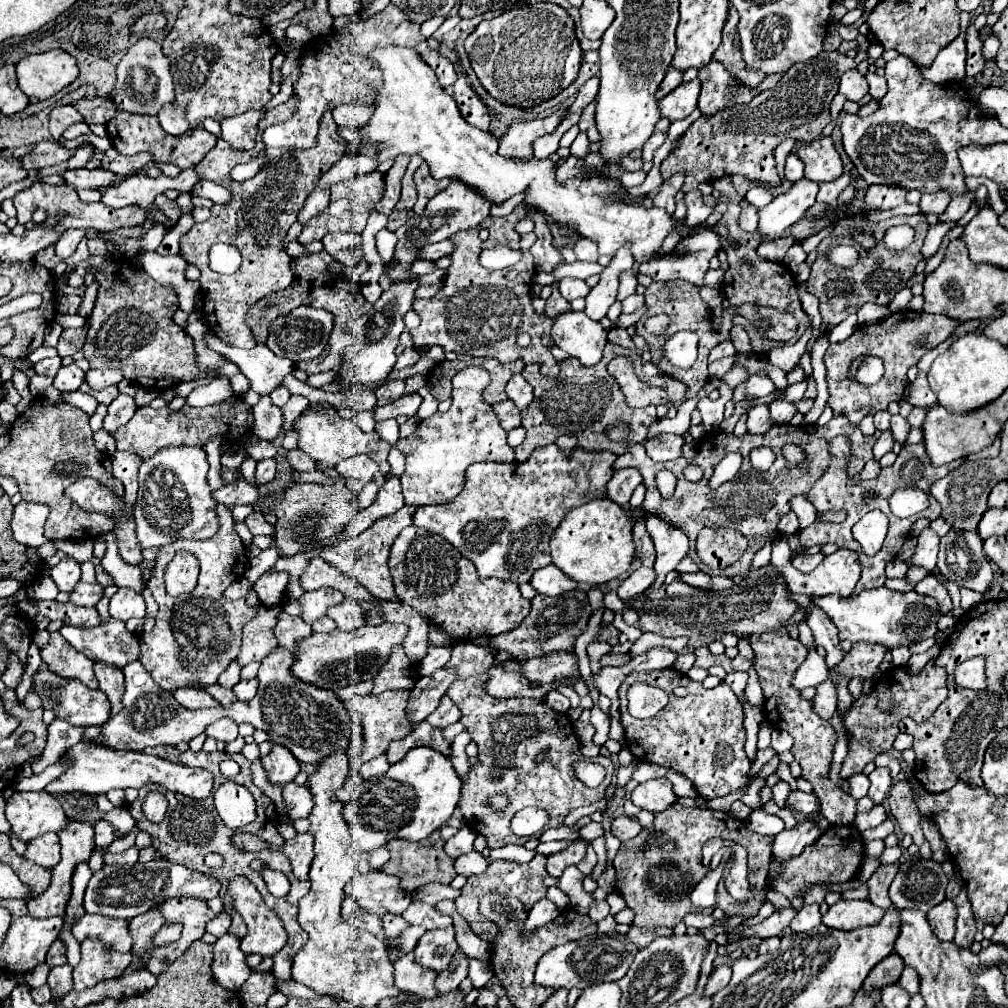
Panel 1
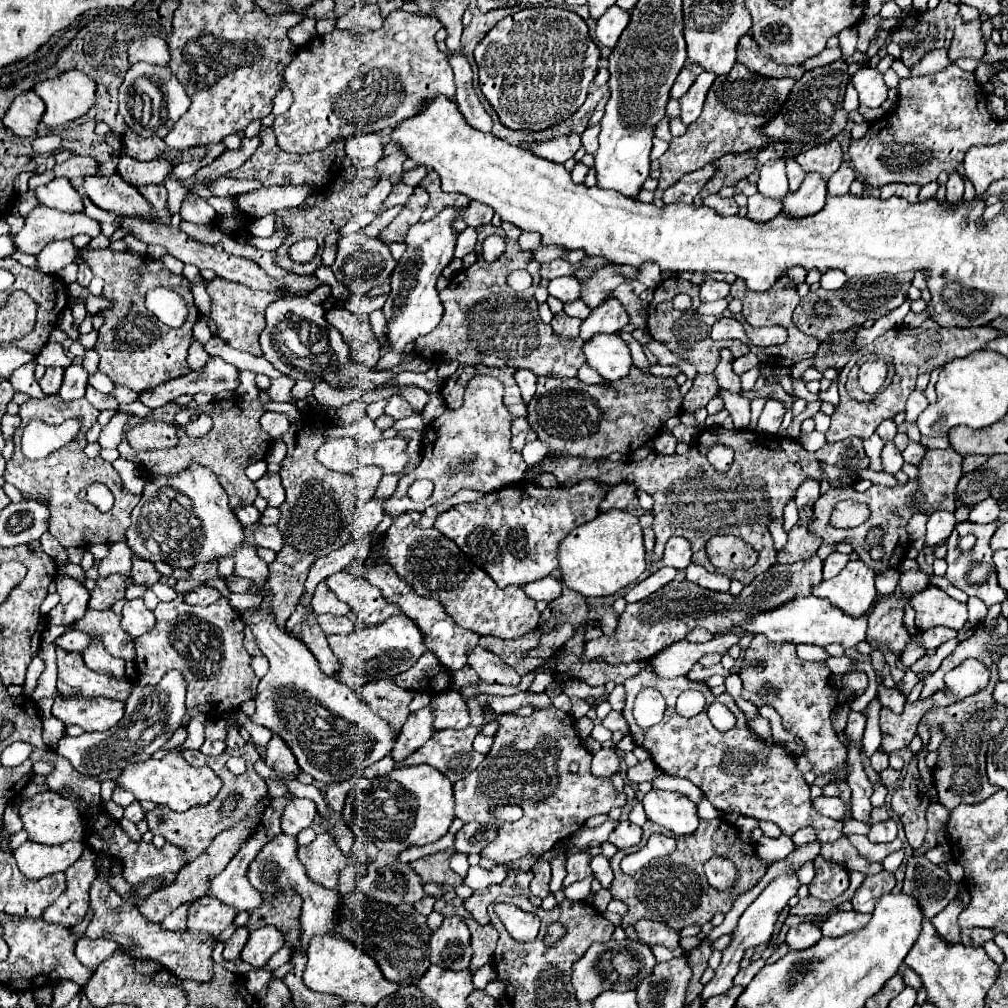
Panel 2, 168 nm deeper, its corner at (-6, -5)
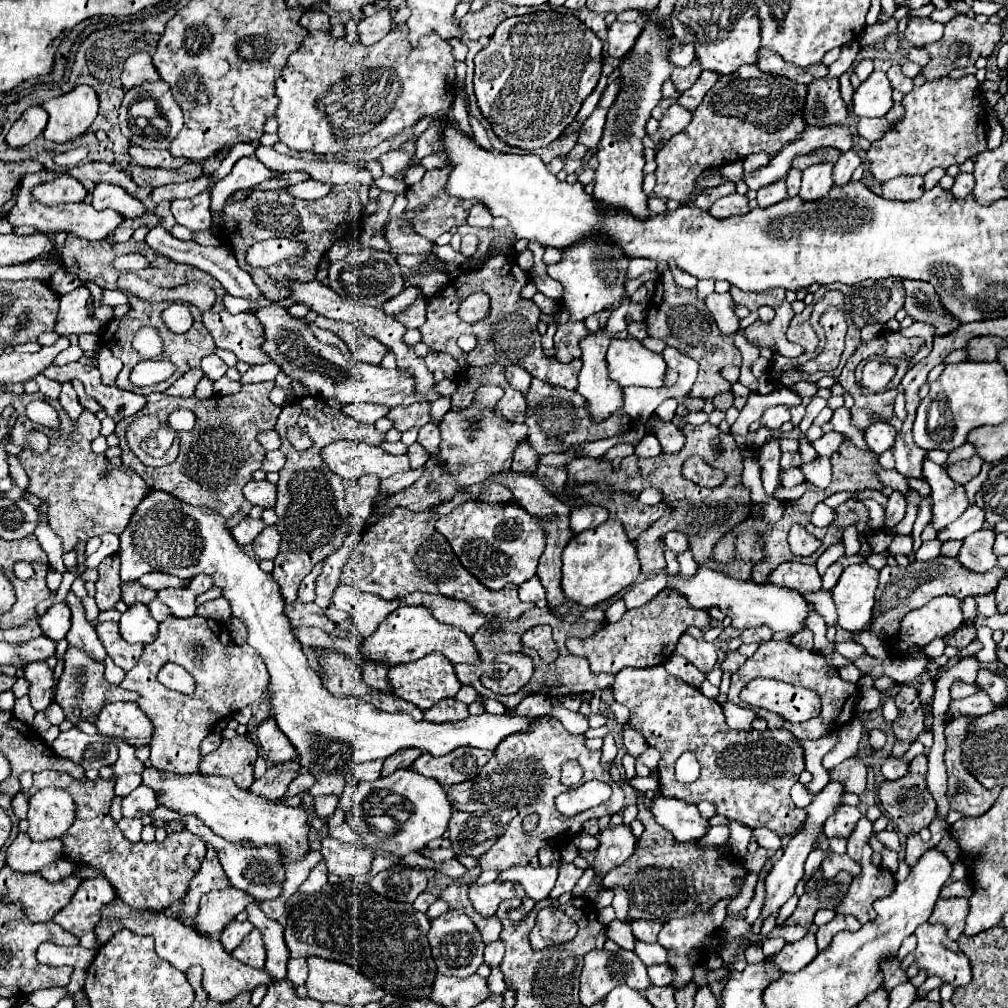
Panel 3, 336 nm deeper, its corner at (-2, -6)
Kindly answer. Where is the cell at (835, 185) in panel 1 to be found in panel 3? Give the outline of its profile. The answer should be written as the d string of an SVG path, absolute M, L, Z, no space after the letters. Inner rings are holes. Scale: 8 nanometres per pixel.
M845 151L841 153L839 161L835 163L835 169L833 169L833 177L835 177L835 183L837 185L845 185L851 181L851 175L853 171L861 165L861 157L857 151Z

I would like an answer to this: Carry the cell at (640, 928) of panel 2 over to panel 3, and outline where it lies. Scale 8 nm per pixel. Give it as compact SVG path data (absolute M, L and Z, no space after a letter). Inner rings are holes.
M631 921L631 929L633 929L633 935L639 941L655 943L657 941L657 933L661 929L661 923L657 923L657 921Z

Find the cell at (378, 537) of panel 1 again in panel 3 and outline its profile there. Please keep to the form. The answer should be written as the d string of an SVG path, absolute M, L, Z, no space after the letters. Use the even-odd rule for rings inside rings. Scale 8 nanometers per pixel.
M413 593L413 595L403 597L401 601L407 605L429 607L433 617L437 617L437 621L459 627L467 635L473 635L479 627L485 625L485 617L481 613L473 611L473 607L469 607L469 603L465 603L465 601L455 601L455 599L431 595L431 593Z

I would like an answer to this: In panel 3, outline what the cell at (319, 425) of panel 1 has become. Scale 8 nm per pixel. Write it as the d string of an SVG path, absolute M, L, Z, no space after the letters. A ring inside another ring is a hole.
M337 441L327 445L323 449L323 459L335 475L351 481L367 473L387 479L395 473L411 469L407 455L395 457L381 447L371 447L357 441Z

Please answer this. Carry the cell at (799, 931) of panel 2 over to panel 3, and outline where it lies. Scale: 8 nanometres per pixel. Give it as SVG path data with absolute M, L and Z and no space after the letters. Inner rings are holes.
M805 935L801 941L795 943L787 943L783 947L783 951L773 957L771 961L777 963L785 973L797 973L801 971L805 965L809 965L815 957L817 957L817 945L815 945L815 935Z

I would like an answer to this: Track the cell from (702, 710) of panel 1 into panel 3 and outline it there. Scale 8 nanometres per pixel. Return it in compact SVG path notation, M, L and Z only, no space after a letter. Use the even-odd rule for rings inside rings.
M663 665L623 669L615 677L613 693L617 703L629 707L629 723L663 755L659 761L661 795L667 799L685 799L687 803L709 801L717 807L717 813L727 819L739 821L751 829L767 827L779 837L795 835L803 827L807 813L795 807L789 797L791 787L805 769L803 747L795 735L785 729L729 729L723 709L715 699L705 697L697 687L669 675ZM685 751L693 751L701 765L701 775L693 783L679 783L675 779L675 761Z

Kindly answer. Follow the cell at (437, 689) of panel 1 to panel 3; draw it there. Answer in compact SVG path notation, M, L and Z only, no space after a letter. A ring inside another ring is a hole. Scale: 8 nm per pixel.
M407 749L407 751L399 751L399 753L391 755L391 757L385 759L385 763L383 763L381 777L387 777L387 775L395 773L397 769L409 769L419 755L421 755L421 753L419 753L417 749Z

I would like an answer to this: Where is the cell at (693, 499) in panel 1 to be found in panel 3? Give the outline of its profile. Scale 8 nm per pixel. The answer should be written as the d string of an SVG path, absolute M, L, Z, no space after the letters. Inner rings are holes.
M685 425L685 447L675 453L675 455L657 455L653 459L639 459L637 455L631 455L627 459L621 461L621 469L613 471L609 461L601 461L601 459L573 459L567 467L569 479L571 481L583 481L583 483L601 483L603 487L611 485L619 491L631 491L631 493L641 493L647 487L655 487L661 489L665 493L665 501L671 503L675 509L671 513L667 513L663 519L659 519L653 527L649 527L647 531L643 531L637 541L637 557L641 561L641 573L651 575L651 573L659 573L666 567L664 552L661 547L664 546L664 537L667 531L683 531L687 535L689 548L693 554L693 558L699 565L707 567L713 566L715 569L721 569L725 573L729 573L735 579L751 579L751 563L755 561L763 561L765 559L765 551L763 551L763 539L759 535L759 531L755 529L747 529L743 533L739 533L735 539L739 541L739 555L731 561L728 566L715 564L711 560L711 552L717 539L721 539L727 531L735 529L737 523L745 521L749 517L749 491L741 485L741 471L743 471L743 457L741 451L733 439L731 433L723 433L723 455L715 455L711 449L711 439L713 437L721 437L721 431L715 425ZM691 455L699 455L705 463L721 469L727 473L727 481L719 487L719 489L703 489L697 487L695 483L687 481L681 477L681 463L685 463Z

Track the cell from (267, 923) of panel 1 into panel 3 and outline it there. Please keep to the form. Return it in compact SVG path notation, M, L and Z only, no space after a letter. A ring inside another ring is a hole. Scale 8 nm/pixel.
M253 929L249 935L245 935L241 945L231 955L237 961L241 961L241 963L245 963L249 967L263 969L263 965L265 965L265 947L263 947L261 933L257 929Z

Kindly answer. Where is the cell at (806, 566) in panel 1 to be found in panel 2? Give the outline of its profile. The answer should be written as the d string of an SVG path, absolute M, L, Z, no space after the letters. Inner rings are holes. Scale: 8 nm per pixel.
M829 554L825 560L823 560L823 578L833 578L839 574L839 570L849 562L849 556L847 554Z

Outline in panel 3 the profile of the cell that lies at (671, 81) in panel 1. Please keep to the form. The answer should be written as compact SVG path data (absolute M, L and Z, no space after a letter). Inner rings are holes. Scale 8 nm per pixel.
M693 59L687 67L677 67L675 71L673 71L673 75L671 75L671 79L673 79L673 83L675 83L675 87L677 87L677 91L685 91L685 89L689 89L697 79L699 79L699 75L701 75L701 65L697 63L697 59Z

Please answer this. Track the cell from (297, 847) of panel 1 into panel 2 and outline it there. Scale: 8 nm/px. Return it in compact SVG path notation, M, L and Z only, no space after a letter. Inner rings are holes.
M327 832L317 834L311 844L299 846L297 858L305 866L309 880L325 888L337 888L339 872L347 864L351 864L351 860L343 856L343 852L337 848L335 840Z

